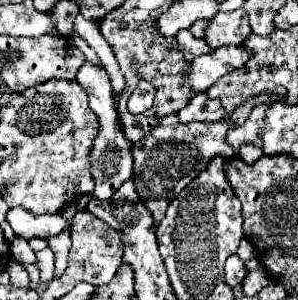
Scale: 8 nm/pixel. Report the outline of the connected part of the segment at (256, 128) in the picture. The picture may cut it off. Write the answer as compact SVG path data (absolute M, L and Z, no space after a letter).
M260 103L260 105L254 105L252 107L252 113L250 117L242 123L242 125L232 125L226 133L226 143L230 143L236 151L242 147L242 145L256 145L256 147L262 147L262 139L260 139L260 133L262 133L262 127L266 125L266 111L270 109L272 103Z

